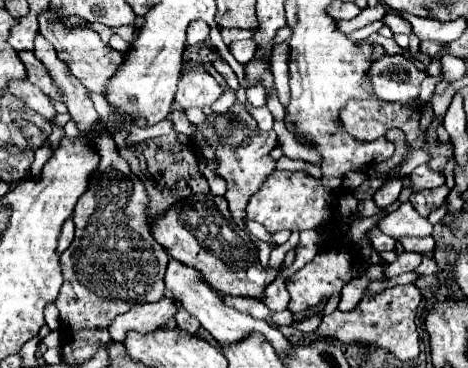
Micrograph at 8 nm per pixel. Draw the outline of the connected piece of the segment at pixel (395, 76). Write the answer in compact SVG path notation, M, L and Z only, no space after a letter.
M385 55L381 59L377 59L371 67L369 67L369 79L371 79L371 89L373 95L379 97L381 101L407 101L407 99L415 99L419 95L419 87L421 81L425 79L425 73L421 73L409 59L405 59L403 55Z

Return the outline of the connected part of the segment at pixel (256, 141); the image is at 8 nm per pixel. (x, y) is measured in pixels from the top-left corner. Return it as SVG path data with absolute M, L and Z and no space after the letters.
M227 113L205 115L205 125L195 125L197 133L191 135L189 139L191 139L191 145L197 155L219 161L215 173L219 177L223 177L227 183L225 199L229 203L231 217L241 229L247 231L245 207L247 207L251 195L255 195L255 191L259 191L261 183L275 171L275 159L271 159L271 155L269 155L273 149L271 147L273 135L271 135L271 131L255 131L255 135L247 137L247 131L231 131L231 123L227 123L227 119L231 119L231 115L227 115Z

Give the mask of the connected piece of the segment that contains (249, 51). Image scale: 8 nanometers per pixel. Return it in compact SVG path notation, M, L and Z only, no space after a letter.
M245 39L245 41L235 41L229 45L229 51L233 53L233 57L245 65L249 63L253 57L255 57L255 51L257 51L257 43L253 39Z

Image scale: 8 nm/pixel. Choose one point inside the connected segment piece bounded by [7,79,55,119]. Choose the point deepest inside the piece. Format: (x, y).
(32, 96)

